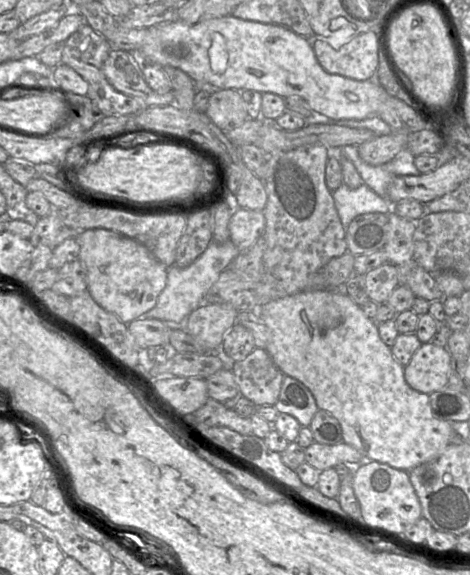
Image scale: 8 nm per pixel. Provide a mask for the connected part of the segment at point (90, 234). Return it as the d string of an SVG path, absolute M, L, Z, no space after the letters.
M87 229L76 233L80 252L78 259L85 267L87 291L92 298L105 310L115 314L123 323L138 319L154 308L157 298L167 282L167 269L143 244L122 234L103 229Z

